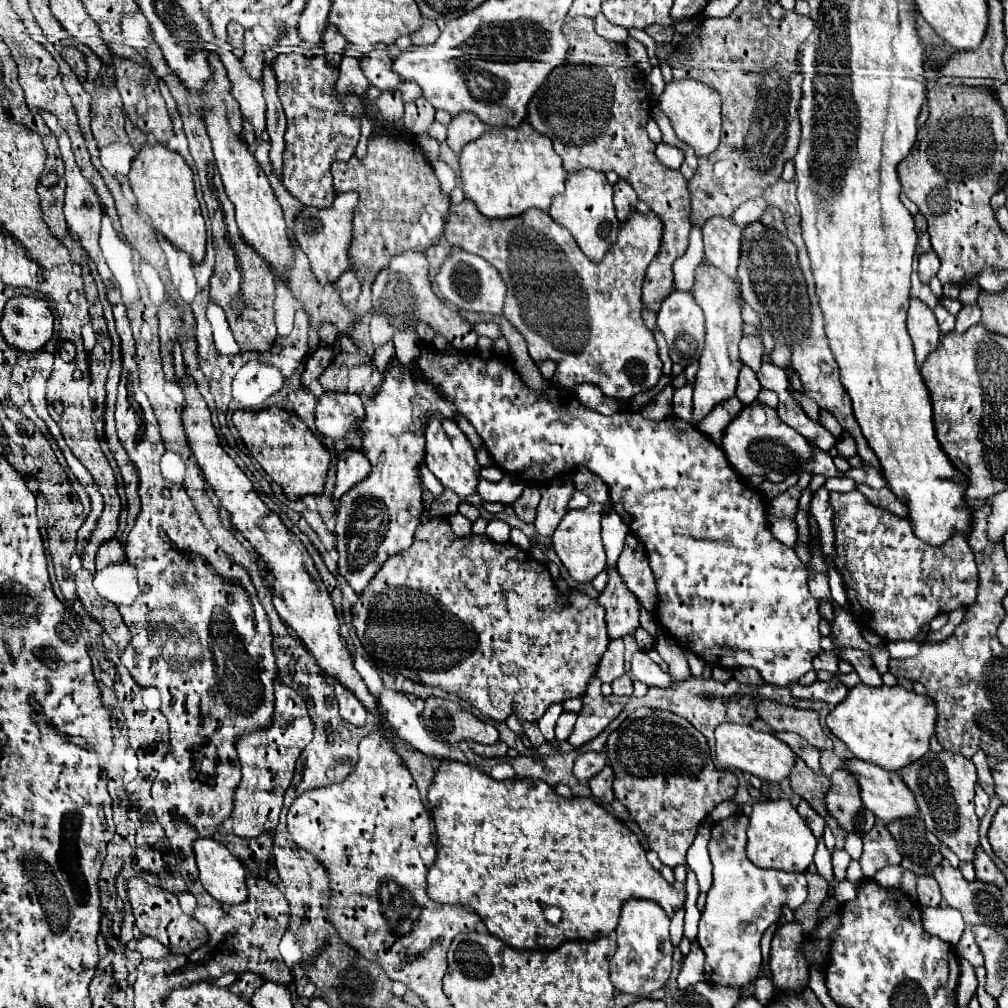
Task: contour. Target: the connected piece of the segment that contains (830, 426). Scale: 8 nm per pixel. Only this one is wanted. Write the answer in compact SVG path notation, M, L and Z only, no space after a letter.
M820 411L820 423L836 437L836 439L840 439L840 433L842 433L842 427L840 427L840 423L834 419L834 415L830 415L828 411Z

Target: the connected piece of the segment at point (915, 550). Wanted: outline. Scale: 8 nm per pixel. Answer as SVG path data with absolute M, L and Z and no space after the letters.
M860 491L850 493L830 493L830 505L834 509L832 527L834 527L834 565L844 579L848 603L852 615L866 631L878 635L882 641L904 641L916 639L926 623L936 615L952 613L958 609L968 609L974 605L978 595L978 569L974 553L966 539L952 539L946 545L934 547L922 543L912 529L908 517L890 515L882 507L874 507Z

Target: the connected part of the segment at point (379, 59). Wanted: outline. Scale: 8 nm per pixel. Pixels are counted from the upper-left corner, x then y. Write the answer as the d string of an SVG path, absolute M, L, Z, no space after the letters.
M376 47L368 55L364 55L360 61L360 67L368 77L368 81L382 91L388 91L388 89L394 91L400 87L398 73L392 69L392 63L394 63L392 57L394 55L390 53L388 47Z

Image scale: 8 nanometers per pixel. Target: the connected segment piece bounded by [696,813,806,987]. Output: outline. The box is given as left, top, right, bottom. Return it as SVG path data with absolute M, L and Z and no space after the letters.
M736 813L724 821L718 821L712 827L712 839L708 845L710 859L714 865L714 881L708 891L706 907L702 911L700 919L700 931L698 931L698 943L706 955L706 979L710 983L718 985L728 985L728 987L742 987L758 977L762 955L760 955L760 937L762 933L780 919L780 909L782 905L790 905L796 909L806 901L806 877L804 873L784 873L778 869L762 869L756 867L748 857L746 857L746 829L748 829L748 817L744 813Z

